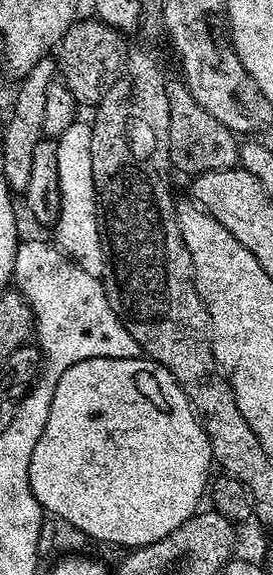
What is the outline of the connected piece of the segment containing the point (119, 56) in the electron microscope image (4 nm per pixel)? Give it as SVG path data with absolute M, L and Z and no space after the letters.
M97 17L79 18L64 33L56 51L56 67L60 79L66 82L70 95L78 103L96 105L112 89L122 70L126 68L126 58L132 50L126 44L127 36L114 27L108 26Z

